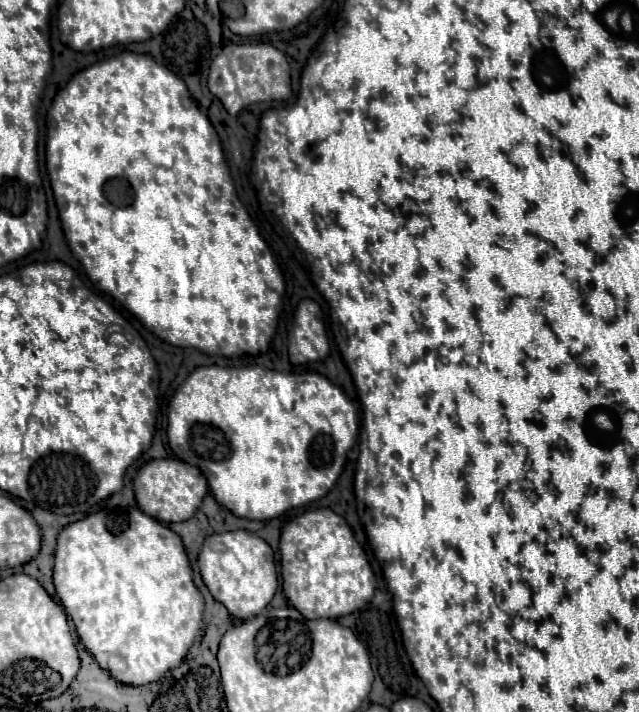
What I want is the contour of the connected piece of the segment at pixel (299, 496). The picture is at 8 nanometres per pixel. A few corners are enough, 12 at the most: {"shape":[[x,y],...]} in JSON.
{"shape":[[198,367],[174,455],[236,517],[324,497],[358,437],[320,373]]}

